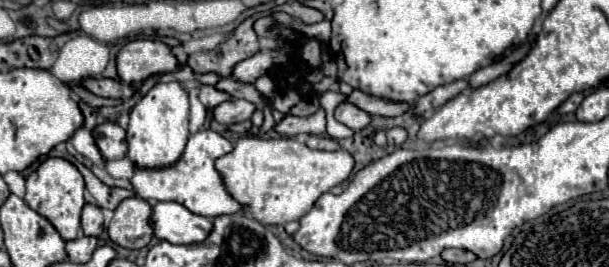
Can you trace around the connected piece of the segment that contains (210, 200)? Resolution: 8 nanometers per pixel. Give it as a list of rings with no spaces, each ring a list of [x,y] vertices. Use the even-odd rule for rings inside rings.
[[[199,130],[197,134],[189,136],[187,148],[177,164],[173,164],[169,168],[161,168],[161,170],[135,168],[131,182],[137,190],[137,194],[151,204],[155,204],[155,202],[179,202],[189,212],[195,212],[197,216],[207,216],[211,220],[215,220],[215,216],[243,212],[245,206],[239,204],[231,196],[231,192],[227,192],[227,186],[223,184],[223,176],[215,168],[215,160],[219,156],[225,156],[227,152],[233,152],[233,144],[229,140],[225,140],[223,136],[219,136],[213,130]]]

